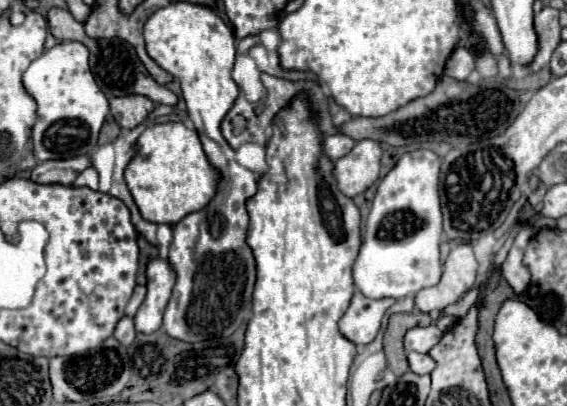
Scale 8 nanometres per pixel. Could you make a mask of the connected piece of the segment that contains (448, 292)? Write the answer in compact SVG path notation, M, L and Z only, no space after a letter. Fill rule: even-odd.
M457 244L447 260L439 284L421 290L415 296L415 308L421 312L439 312L455 304L473 284L477 276L477 260L469 244Z

